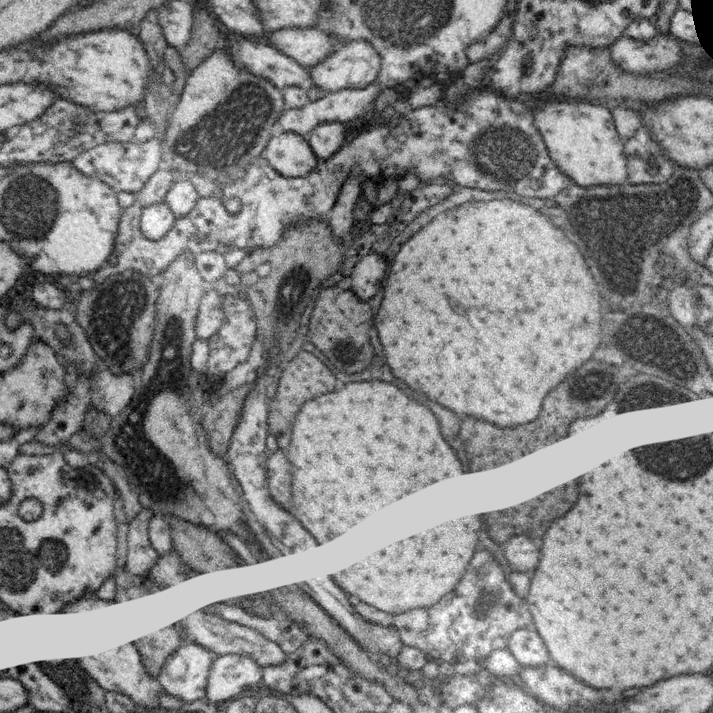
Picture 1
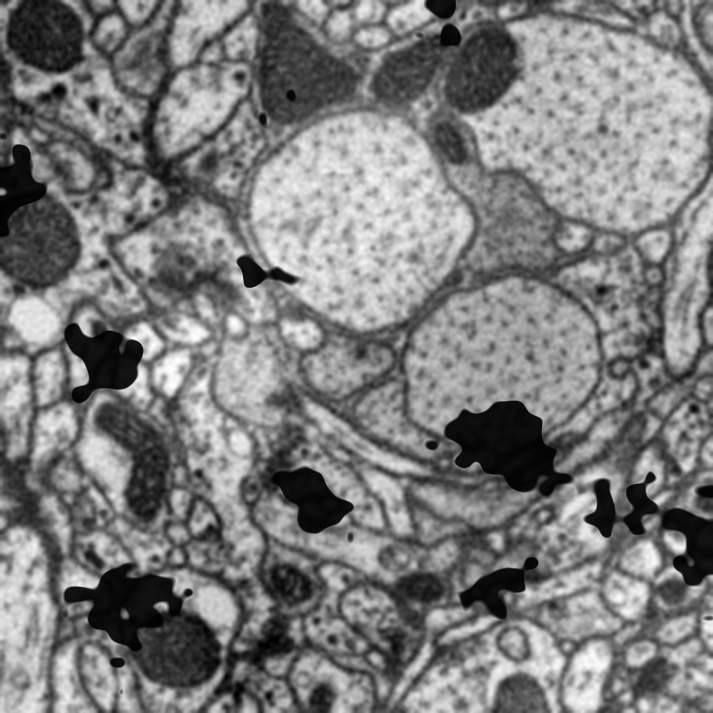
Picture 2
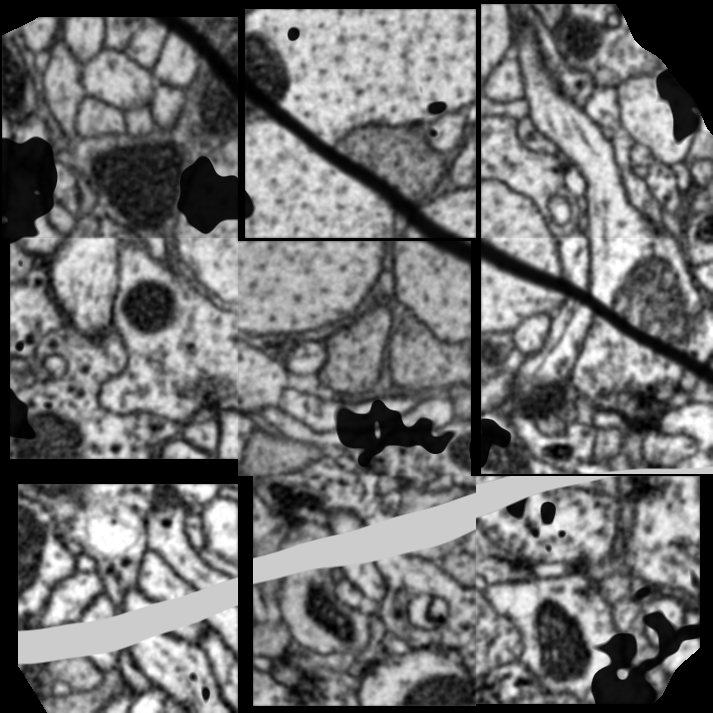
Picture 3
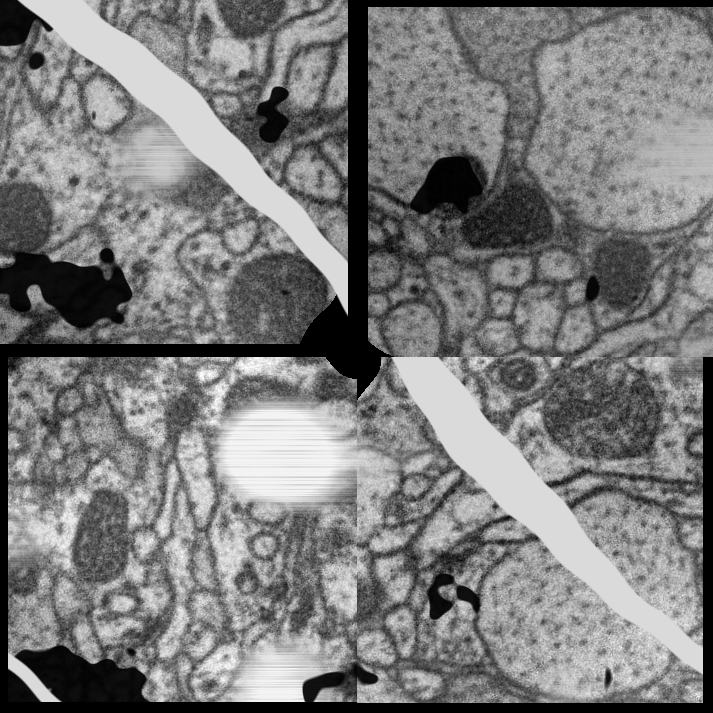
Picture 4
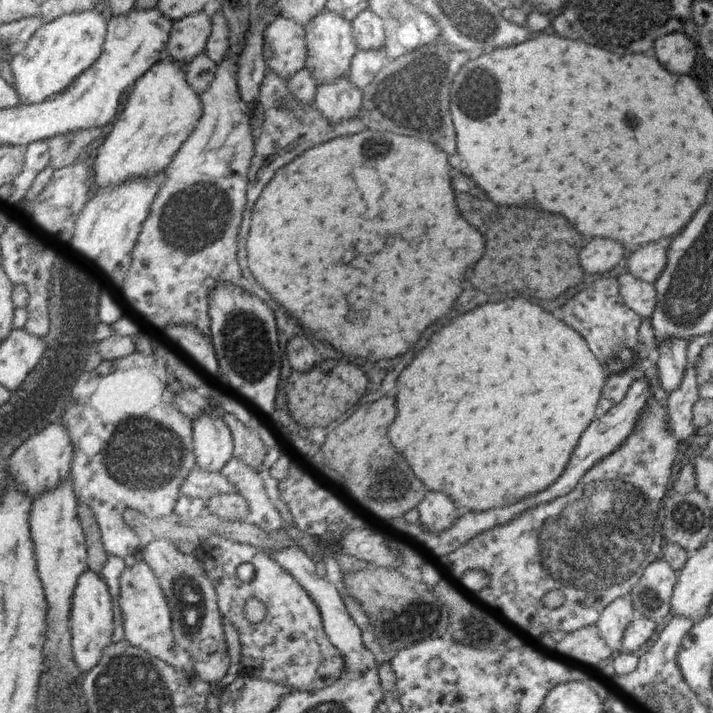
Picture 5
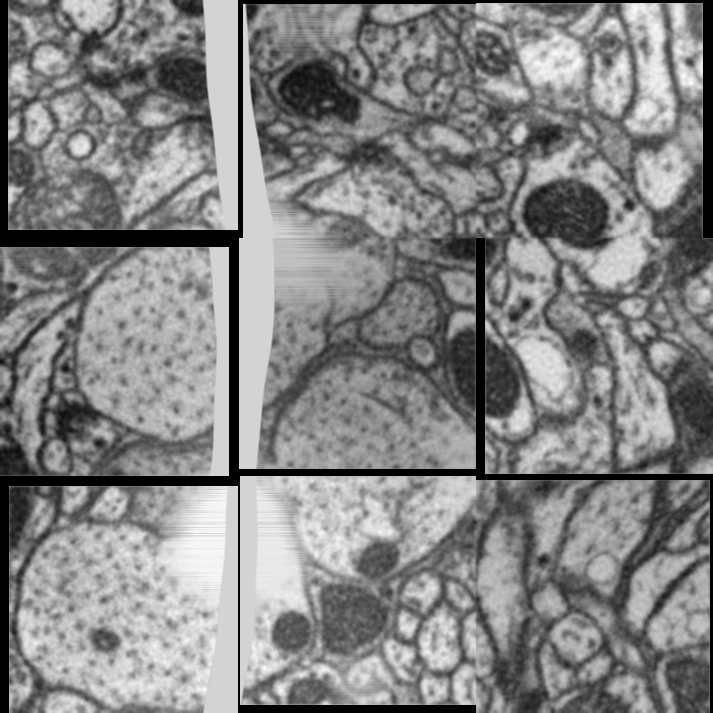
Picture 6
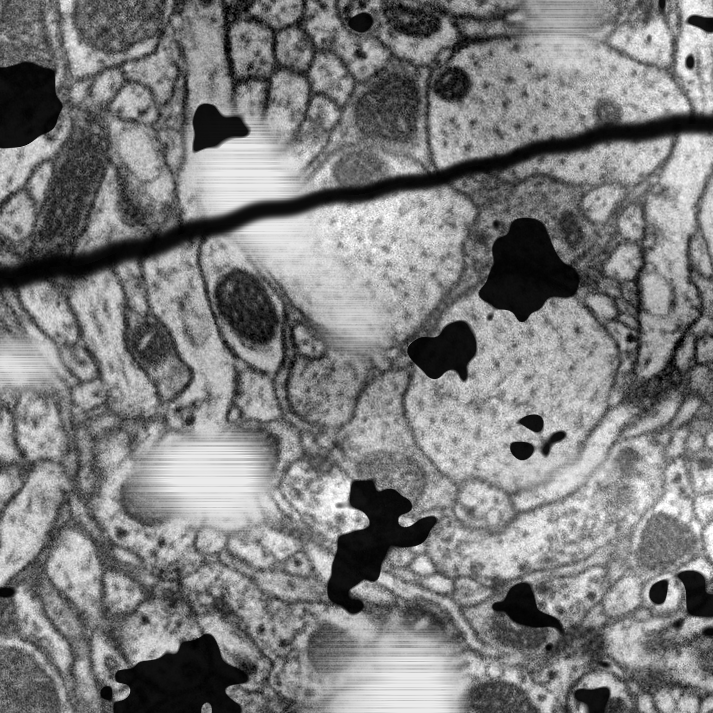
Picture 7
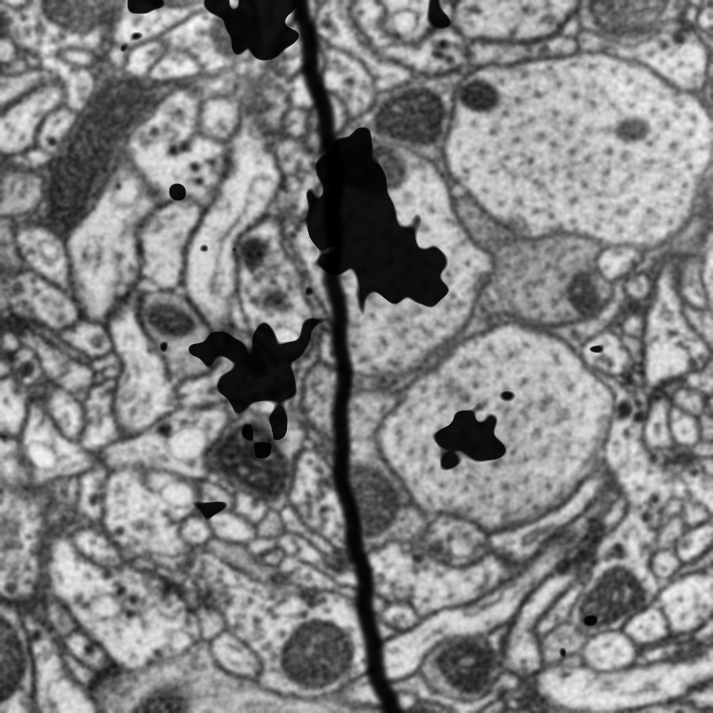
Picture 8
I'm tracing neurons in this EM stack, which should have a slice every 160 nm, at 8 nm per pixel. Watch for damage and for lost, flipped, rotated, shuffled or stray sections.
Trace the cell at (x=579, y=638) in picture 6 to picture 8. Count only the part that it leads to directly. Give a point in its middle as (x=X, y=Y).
(x=175, y=66)

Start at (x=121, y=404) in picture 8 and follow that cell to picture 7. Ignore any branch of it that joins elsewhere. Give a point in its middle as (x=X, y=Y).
(x=100, y=302)

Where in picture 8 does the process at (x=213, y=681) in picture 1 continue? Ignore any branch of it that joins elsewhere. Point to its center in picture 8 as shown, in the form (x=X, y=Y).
(x=614, y=652)

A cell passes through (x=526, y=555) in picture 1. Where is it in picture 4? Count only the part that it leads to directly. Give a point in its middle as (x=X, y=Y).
(x=426, y=683)

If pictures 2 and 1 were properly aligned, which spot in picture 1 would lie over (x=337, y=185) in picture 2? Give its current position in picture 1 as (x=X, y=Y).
(x=514, y=283)

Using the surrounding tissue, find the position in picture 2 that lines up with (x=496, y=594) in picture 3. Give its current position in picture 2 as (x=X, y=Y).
(x=309, y=624)

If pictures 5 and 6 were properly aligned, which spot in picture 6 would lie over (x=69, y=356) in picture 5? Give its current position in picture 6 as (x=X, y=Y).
(x=672, y=298)

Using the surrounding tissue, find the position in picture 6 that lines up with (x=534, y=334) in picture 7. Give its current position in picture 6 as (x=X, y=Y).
(x=147, y=377)

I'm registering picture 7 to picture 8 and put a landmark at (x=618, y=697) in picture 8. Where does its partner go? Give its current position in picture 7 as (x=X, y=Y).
(x=678, y=648)

